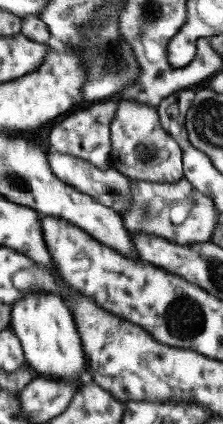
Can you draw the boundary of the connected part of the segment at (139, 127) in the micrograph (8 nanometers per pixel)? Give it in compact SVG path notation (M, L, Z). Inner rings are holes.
M119 100L109 125L110 165L130 180L174 184L183 178L181 149L159 122L157 110L149 105Z

